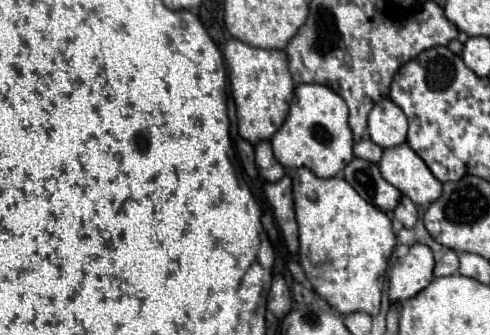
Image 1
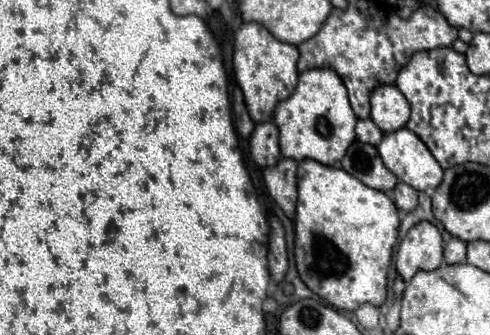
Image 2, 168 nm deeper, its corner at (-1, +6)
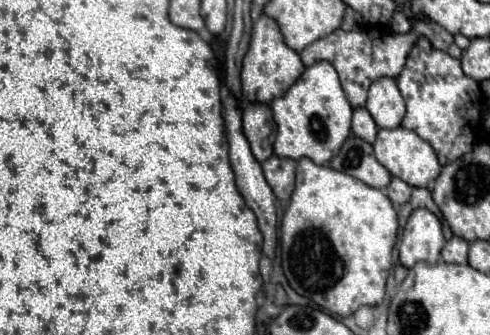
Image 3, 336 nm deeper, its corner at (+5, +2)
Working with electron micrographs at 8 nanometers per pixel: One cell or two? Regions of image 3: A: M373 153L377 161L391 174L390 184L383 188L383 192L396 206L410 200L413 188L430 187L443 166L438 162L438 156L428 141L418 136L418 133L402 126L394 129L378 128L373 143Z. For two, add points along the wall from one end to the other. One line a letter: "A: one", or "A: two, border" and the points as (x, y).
A: two, border (391, 176), (401, 178), (412, 188)

